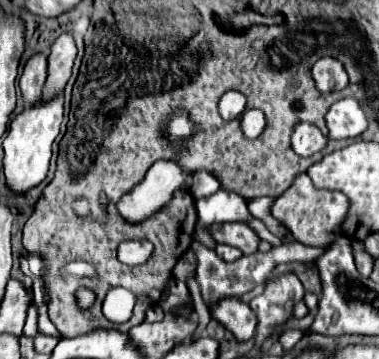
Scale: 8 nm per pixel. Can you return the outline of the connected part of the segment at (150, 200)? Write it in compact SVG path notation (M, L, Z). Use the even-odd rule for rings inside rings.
M157 160L141 182L117 202L117 212L127 224L139 224L169 204L177 190L191 190L193 176L175 162Z

